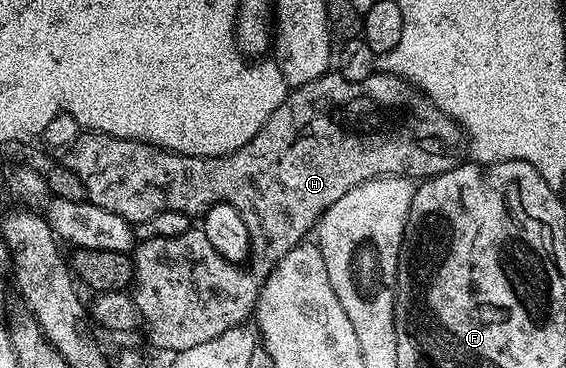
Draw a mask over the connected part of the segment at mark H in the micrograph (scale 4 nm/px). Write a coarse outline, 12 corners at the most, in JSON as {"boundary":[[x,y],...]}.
{"boundary":[[401,76],[288,90],[232,155],[80,134],[132,225],[231,203],[263,263],[370,179],[452,171],[463,127]]}

